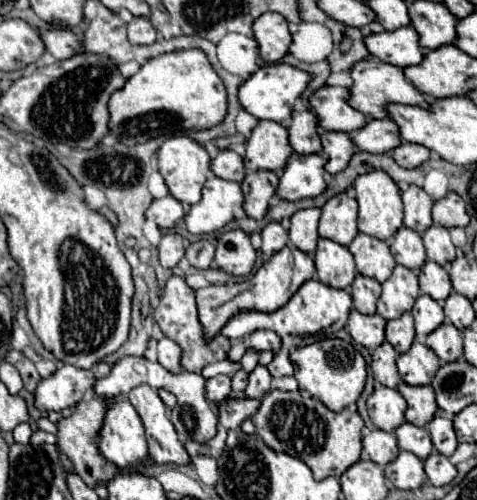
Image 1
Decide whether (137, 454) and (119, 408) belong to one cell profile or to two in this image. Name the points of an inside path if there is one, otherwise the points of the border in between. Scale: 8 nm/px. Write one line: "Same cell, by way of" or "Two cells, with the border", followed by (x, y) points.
Same cell, by way of (126, 431)

